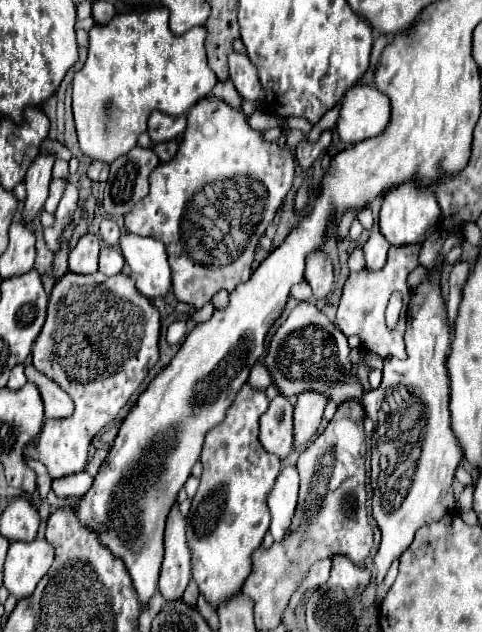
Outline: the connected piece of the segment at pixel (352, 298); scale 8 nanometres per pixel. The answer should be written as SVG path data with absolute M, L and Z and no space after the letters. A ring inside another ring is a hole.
M420 246L390 248L388 262L382 270L378 270L378 272L360 270L358 274L350 274L350 278L344 284L344 292L342 292L338 314L336 314L336 326L348 338L358 336L362 340L362 346L368 352L374 352L382 358L400 358L400 360L406 358L405 343L402 340L406 331L406 313L410 302L410 290L406 286L406 278L418 266L418 250L420 250ZM394 292L402 294L404 306L398 326L394 328L394 332L390 332L384 322L384 310L386 310L388 300Z

